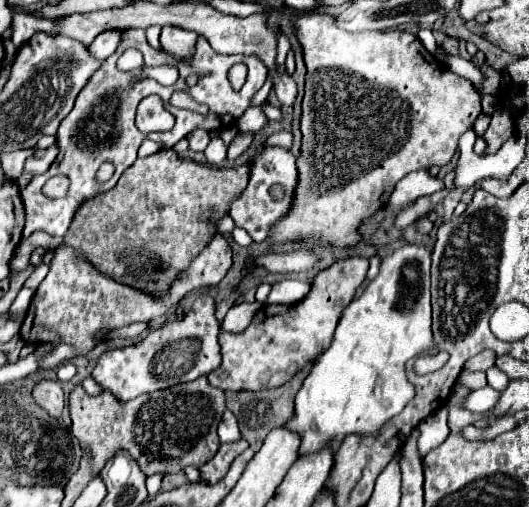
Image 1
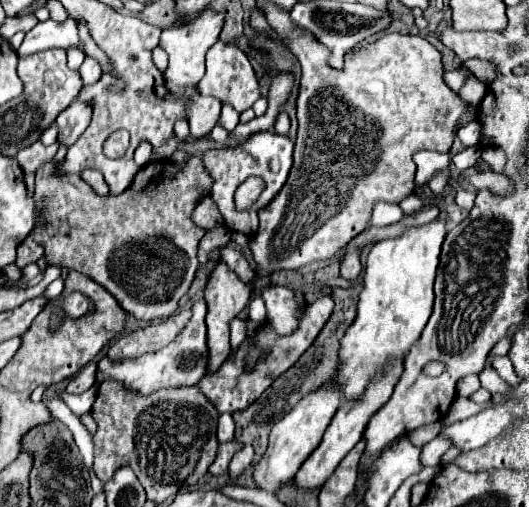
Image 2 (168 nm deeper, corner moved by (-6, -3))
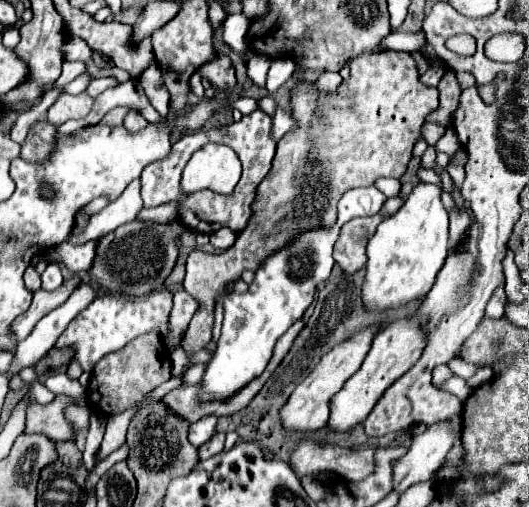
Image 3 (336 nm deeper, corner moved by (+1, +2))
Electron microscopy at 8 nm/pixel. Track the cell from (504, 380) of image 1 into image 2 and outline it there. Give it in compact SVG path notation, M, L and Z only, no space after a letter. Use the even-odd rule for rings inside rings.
M487 369L483 373L479 373L479 379L481 379L481 387L491 391L491 393L507 393L513 389L513 385L509 385L507 381L503 381L495 369Z

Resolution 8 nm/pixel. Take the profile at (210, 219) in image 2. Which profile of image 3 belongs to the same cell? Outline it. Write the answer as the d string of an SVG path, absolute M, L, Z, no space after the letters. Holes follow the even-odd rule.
M164 204L164 206L156 206L156 208L142 208L136 216L136 220L148 220L148 222L156 222L156 224L176 222L176 218L178 218L176 204Z

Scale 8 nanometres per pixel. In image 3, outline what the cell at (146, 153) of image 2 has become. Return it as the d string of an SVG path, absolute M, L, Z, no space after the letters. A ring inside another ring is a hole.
M128 110L128 114L126 114L126 118L124 118L124 126L132 132L136 132L136 130L142 130L144 126L146 126L148 122L144 120L144 116L140 116L140 112L138 110Z

